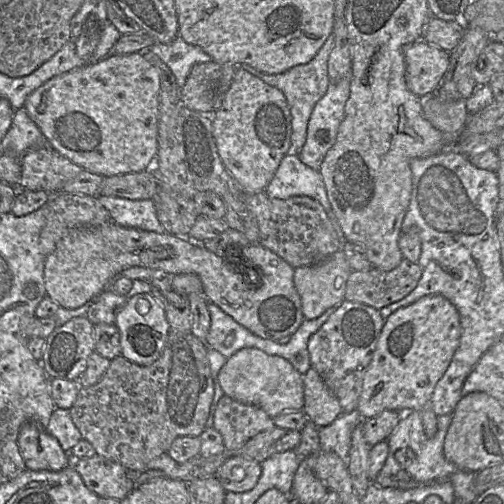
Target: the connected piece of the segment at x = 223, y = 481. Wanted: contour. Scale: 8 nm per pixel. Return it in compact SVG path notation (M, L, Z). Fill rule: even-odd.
M238 455L227 459L214 476L218 479L225 493L243 493L254 488L261 471L260 463Z

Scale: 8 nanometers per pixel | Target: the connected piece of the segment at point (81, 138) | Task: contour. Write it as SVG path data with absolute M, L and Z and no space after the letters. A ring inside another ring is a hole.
M141 53L104 59L55 76L34 90L24 110L51 148L103 178L150 171L157 153L157 69Z

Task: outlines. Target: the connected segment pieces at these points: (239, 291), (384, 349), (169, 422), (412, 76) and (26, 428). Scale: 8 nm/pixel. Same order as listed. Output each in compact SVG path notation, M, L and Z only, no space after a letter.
M114 221L95 226L76 227L63 236L54 251L44 259L45 298L61 308L76 309L108 289L108 286L121 276L120 273L124 269L134 266L162 271L169 275L186 273L197 275L209 303L219 307L239 325L262 339L279 341L291 337L304 320L301 300L293 282L294 269L260 243L249 244L238 249L237 254L230 259L224 259L188 238L126 228Z
M428 295L415 303L397 309L385 320L376 349L363 379L362 392L356 412L362 421L373 418L385 410L402 414L421 411L424 433L433 438L437 433L437 416L429 403L436 384L444 375L457 350L461 337L460 316L456 307L442 295Z
M169 327L169 333L163 351L160 357L151 365L140 366L128 361L121 355L112 359L106 373L95 385L78 390L76 400L69 409L71 420L81 434L81 440L85 440L91 444L95 455L117 462L127 471L143 472L146 471L146 466L151 460L168 451L170 445L176 438L182 436L199 437L205 430L205 424L209 417L210 406L214 395L213 379L210 375L207 360L207 350L208 346L205 342L201 342L192 333L179 334L177 331L171 331Z
M424 40L408 45L404 59L407 87L420 98L435 92L449 66L449 52Z
M33 421L26 422L18 431L16 442L26 470L58 472L69 466L68 453L64 452L54 437Z

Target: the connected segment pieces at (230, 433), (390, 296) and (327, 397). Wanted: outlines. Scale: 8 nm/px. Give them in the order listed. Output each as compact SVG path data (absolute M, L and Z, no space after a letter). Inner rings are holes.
M223 395L213 416L213 426L222 437L225 450L240 449L257 434L276 427L261 408Z
M405 258L390 271L371 267L367 271L351 271L346 284L344 299L375 309L400 301L411 293L421 279L419 264Z
M312 367L303 375L303 387L303 412L309 422L318 428L330 425L340 415L342 408L336 396Z

